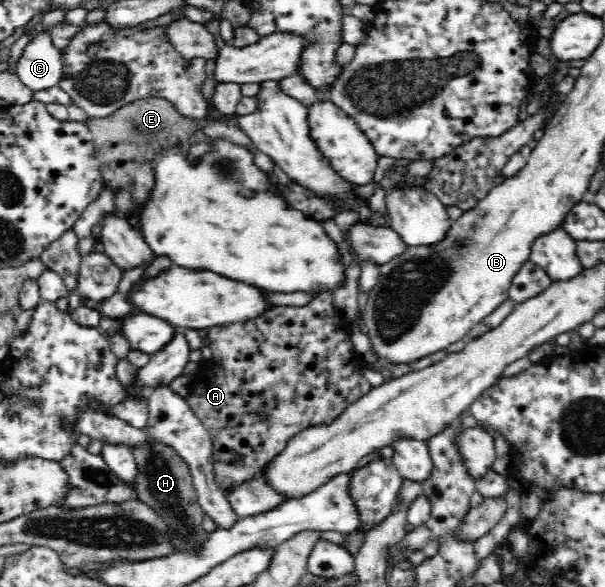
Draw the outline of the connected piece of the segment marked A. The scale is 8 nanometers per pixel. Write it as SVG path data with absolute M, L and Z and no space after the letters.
M330 292L319 294L301 307L276 306L243 324L211 327L207 338L212 357L203 359L190 375L191 390L182 398L211 436L214 480L225 491L261 473L299 431L329 426L351 402L372 388L363 378L367 364L351 342L351 321L335 308Z

